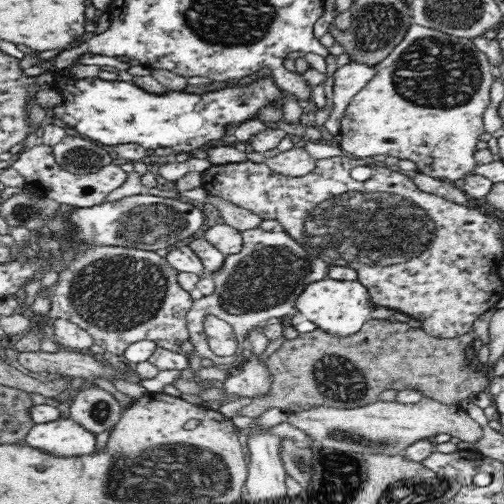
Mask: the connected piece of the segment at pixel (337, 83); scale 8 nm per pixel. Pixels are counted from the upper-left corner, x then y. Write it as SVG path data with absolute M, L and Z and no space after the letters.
M350 62L338 68L333 74L333 102L334 108L324 123L332 134L334 142L340 146L340 119L351 98L373 77L373 66L364 66L357 62Z

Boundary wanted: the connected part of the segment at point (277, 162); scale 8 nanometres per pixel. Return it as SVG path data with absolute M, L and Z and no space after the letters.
M296 143L289 150L279 151L274 157L266 157L263 162L277 174L302 177L314 170L316 161L305 147Z

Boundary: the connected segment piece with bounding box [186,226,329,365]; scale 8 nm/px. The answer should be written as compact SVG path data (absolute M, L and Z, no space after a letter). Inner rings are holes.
M258 226L241 231L241 237L243 243L236 254L225 256L221 267L215 271L202 274L213 280L214 292L208 296L194 297L192 308L186 314L186 329L190 341L195 345L201 358L209 358L215 365L229 364L238 356L245 355L244 340L254 328L259 328L262 322L270 318L282 319L288 314L293 315L298 296L310 282L324 280L329 267L324 258L308 253L283 230L266 232ZM205 314L217 315L231 324L238 341L234 354L216 356L212 352L204 332Z

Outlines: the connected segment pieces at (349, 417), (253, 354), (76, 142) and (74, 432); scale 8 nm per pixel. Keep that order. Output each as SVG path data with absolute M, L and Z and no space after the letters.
M423 397L417 403L409 405L402 405L396 401L376 401L354 409L316 406L298 413L289 412L287 421L306 431L316 446L326 451L364 452L362 456L396 456L402 454L405 448L414 442L440 434L456 436L464 442L476 442L483 434L482 426L461 406L448 406Z
M262 333L255 336L248 357L244 363L246 367L242 368L242 372L231 374L226 381L222 383L222 387L230 394L239 394L243 397L252 397L266 394L270 385L270 375L266 371L266 364L258 364L257 358L264 351L266 345L270 342Z
M66 135L53 146L53 155L62 170L72 175L88 175L112 164L110 150L95 140Z
M71 416L33 423L31 427L26 444L46 452L52 450L58 454L90 454L96 450L97 434L79 425Z

